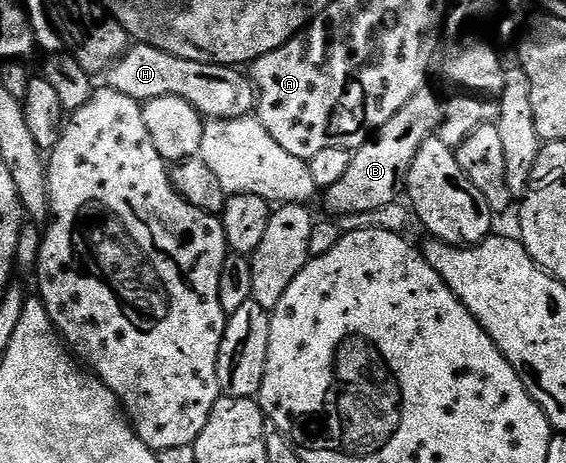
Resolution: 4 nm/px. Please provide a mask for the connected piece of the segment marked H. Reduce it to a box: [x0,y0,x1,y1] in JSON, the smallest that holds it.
[106,43,256,120]

